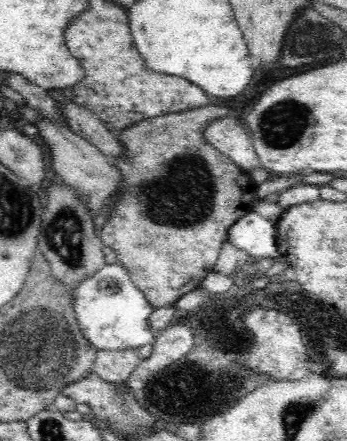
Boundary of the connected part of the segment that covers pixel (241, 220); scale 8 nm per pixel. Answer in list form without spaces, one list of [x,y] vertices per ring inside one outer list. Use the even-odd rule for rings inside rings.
[[[253,210],[239,217],[227,235],[228,243],[232,243],[238,252],[245,252],[258,260],[280,257],[276,239],[275,223]]]

